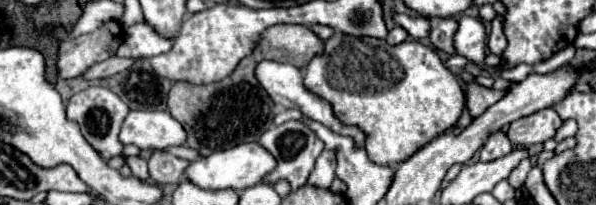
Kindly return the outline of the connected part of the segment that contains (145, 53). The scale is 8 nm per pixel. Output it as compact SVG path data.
M137 23L125 29L125 39L117 49L117 57L129 57L129 59L143 59L167 53L171 49L171 39L163 39L161 35L155 35L147 23Z

